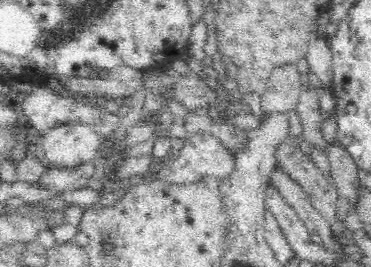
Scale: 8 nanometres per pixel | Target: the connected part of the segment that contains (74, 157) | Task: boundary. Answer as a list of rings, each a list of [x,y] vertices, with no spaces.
[[[64,123],[44,131],[43,160],[60,168],[90,163],[96,157],[101,140],[91,126]]]

